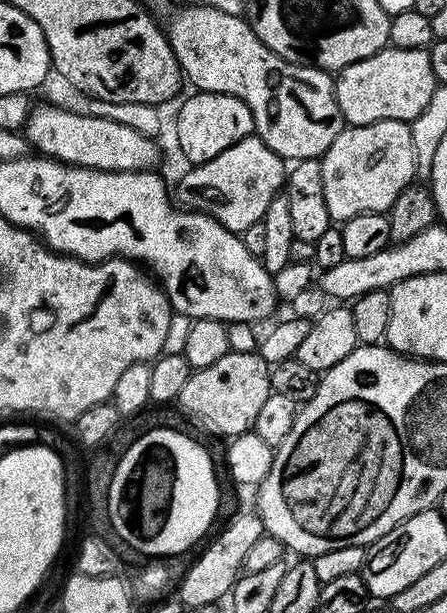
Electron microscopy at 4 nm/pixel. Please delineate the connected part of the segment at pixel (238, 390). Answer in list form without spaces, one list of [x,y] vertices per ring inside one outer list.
[[[228,352],[224,359],[216,359],[212,367],[191,372],[188,383],[184,383],[184,391],[180,391],[177,404],[183,405],[212,432],[223,433],[226,439],[239,437],[241,433],[253,430],[256,415],[260,415],[260,410],[264,408],[264,399],[270,397],[270,371],[271,366],[257,352]]]

